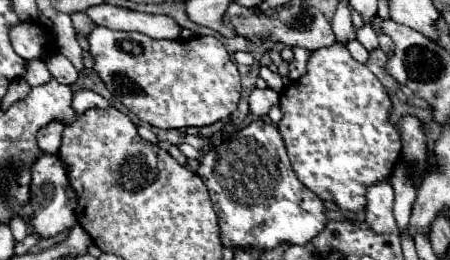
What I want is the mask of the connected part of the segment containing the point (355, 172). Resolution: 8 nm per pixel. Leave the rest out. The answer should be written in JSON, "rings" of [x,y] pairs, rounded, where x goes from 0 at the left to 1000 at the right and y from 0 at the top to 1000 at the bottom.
{"rings":[[[744,165],[740,181],[691,204],[682,281],[642,319],[622,362],[622,415],[629,450],[618,473],[618,500],[633,542],[660,688],[718,773],[740,773],[771,812],[802,812],[816,781],[811,719],[864,681],[891,596],[887,504],[864,465],[873,404],[842,304],[807,242],[789,235],[771,181]]]}

